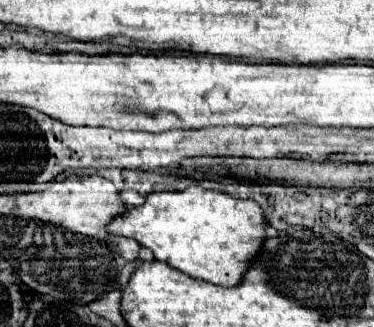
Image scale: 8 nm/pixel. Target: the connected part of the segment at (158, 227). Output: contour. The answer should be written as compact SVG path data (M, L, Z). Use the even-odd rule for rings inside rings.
M193 184L183 192L153 192L147 196L143 206L129 208L123 216L115 218L107 226L107 230L117 236L135 238L141 246L149 248L157 260L167 262L169 266L193 278L199 278L217 286L237 286L239 282L243 282L243 274L247 272L247 268L251 266L251 262L255 260L255 256L259 254L267 238L265 228L267 228L267 220L257 202L235 200L223 192L203 190L203 186L199 184Z

